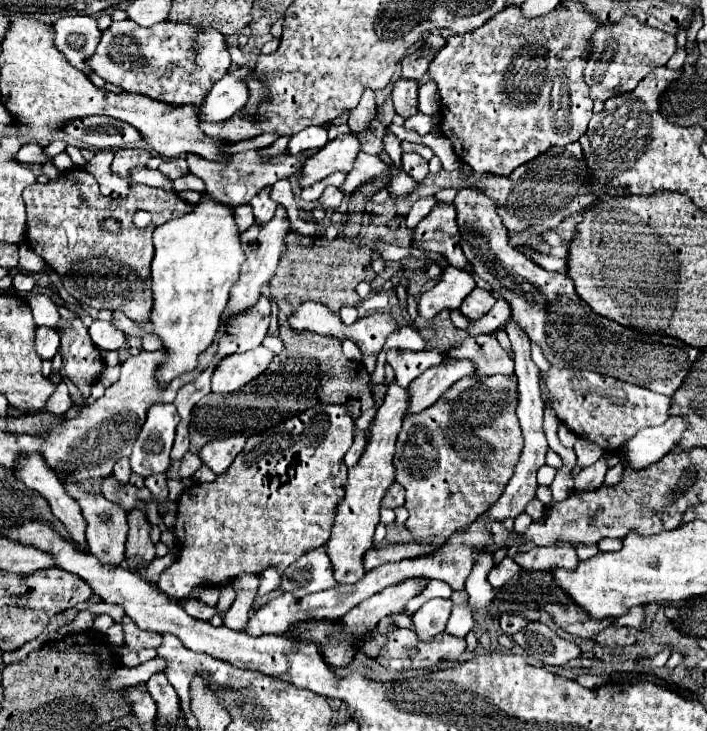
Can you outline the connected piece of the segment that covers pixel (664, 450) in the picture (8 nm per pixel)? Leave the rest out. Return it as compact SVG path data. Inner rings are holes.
M670 416L660 426L648 426L638 430L624 446L622 464L632 470L644 470L648 464L658 462L676 446L684 434L686 420L682 416Z

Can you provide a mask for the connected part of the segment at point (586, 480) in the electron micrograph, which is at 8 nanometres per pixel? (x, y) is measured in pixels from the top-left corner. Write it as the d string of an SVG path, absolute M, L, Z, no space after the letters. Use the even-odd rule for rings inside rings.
M604 456L594 466L582 468L574 478L574 488L578 488L578 490L596 490L596 488L600 488L604 484L604 476L606 476L606 470L608 470L606 460L608 458Z

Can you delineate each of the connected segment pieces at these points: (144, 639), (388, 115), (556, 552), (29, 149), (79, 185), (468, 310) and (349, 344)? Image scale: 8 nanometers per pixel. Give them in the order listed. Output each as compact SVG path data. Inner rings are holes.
M128 616L122 618L122 630L124 630L124 644L130 650L142 650L142 648L158 648L162 644L160 634L144 632L140 630Z
M390 98L386 100L386 104L384 106L380 106L378 108L378 114L376 114L376 120L380 120L384 126L390 126L392 124L392 118L394 118L394 108L392 108L392 104L390 104Z
M558 542L554 546L544 546L544 548L532 548L530 552L518 554L516 562L524 570L576 570L578 566L578 556L576 550L564 542Z
M35 144L23 146L17 153L15 160L22 164L43 164L50 157L46 156L43 149Z
M80 168L62 172L56 182L28 186L24 190L24 204L28 214L26 242L62 276L62 284L70 296L96 310L120 310L134 322L148 322L148 314L152 312L152 232L156 226L192 212L192 204L180 200L176 192L134 182L130 182L126 198L106 198L100 194L94 176ZM138 210L152 214L152 222L146 228L136 228L134 224ZM108 218L120 220L118 234L102 226L102 220Z
M472 290L472 294L462 302L460 306L460 312L470 318L470 320L478 320L480 316L484 316L492 306L496 304L496 296L486 292L486 290Z
M345 340L342 342L342 350L344 355L352 361L360 362L362 360L362 353L360 349L351 341Z

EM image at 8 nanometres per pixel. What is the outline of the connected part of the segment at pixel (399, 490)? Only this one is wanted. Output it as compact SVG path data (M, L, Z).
M394 482L394 484L386 490L386 494L384 494L384 498L382 498L382 506L384 506L384 508L404 506L404 488Z

